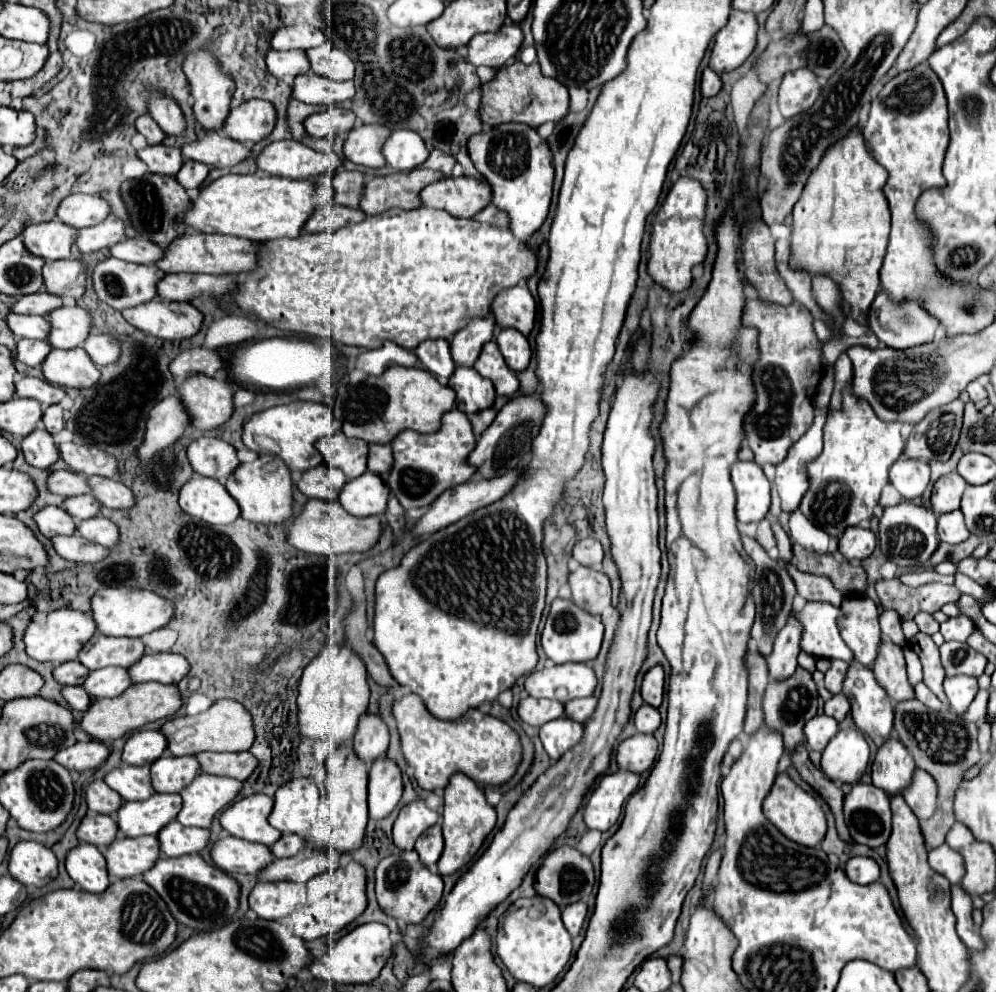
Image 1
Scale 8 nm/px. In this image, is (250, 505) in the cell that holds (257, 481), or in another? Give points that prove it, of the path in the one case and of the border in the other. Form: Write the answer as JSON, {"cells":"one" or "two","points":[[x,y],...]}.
{"cells":"one","points":[[247,493]]}

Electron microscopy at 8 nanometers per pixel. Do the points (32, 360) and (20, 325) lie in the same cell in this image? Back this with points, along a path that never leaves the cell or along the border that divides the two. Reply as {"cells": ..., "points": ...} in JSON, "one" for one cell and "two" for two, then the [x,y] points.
{"cells":"two","points":[[17,341],[25,338],[33,340],[46,340]]}

